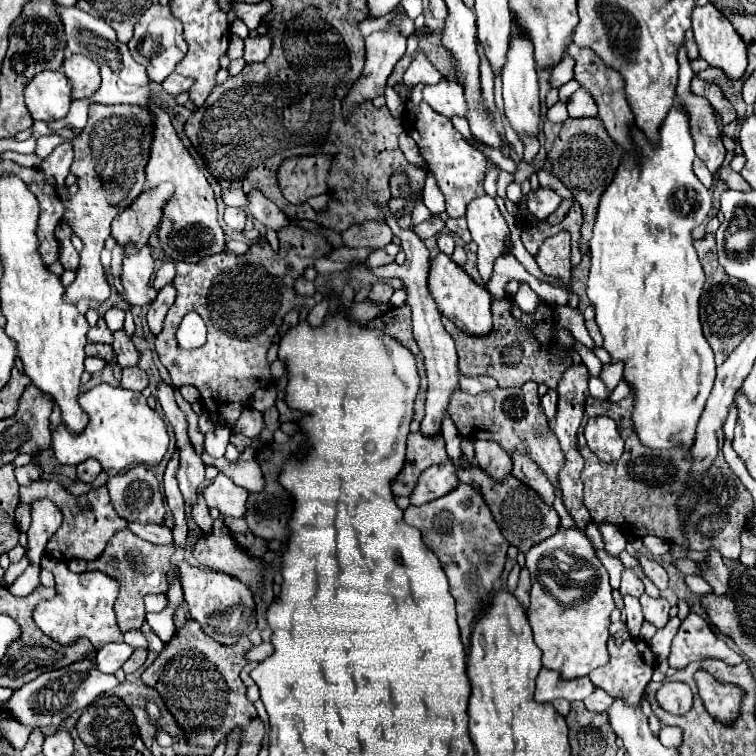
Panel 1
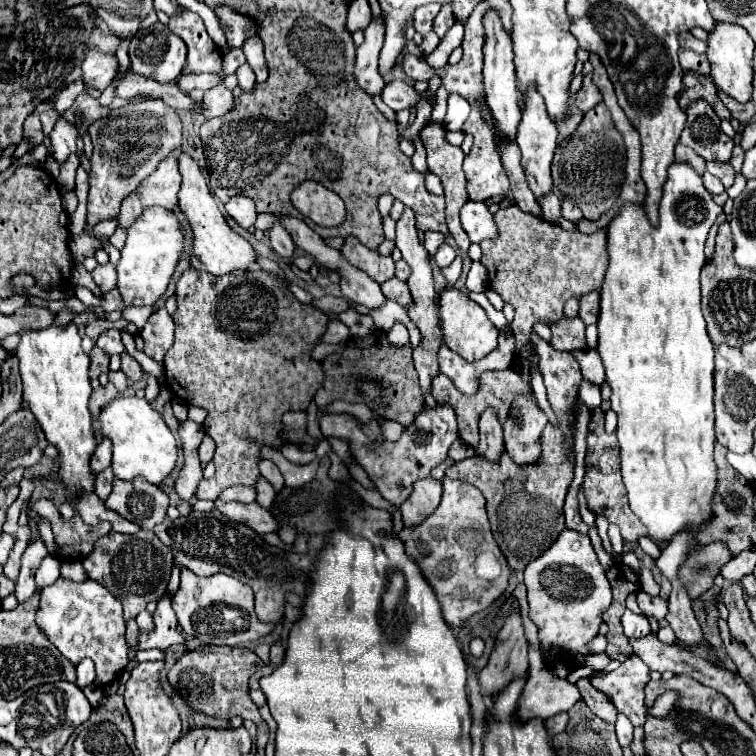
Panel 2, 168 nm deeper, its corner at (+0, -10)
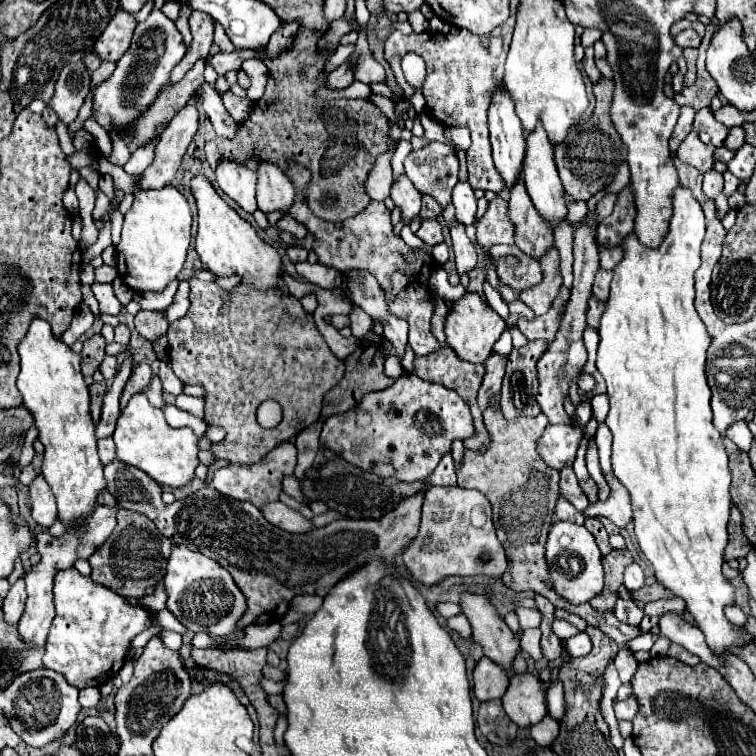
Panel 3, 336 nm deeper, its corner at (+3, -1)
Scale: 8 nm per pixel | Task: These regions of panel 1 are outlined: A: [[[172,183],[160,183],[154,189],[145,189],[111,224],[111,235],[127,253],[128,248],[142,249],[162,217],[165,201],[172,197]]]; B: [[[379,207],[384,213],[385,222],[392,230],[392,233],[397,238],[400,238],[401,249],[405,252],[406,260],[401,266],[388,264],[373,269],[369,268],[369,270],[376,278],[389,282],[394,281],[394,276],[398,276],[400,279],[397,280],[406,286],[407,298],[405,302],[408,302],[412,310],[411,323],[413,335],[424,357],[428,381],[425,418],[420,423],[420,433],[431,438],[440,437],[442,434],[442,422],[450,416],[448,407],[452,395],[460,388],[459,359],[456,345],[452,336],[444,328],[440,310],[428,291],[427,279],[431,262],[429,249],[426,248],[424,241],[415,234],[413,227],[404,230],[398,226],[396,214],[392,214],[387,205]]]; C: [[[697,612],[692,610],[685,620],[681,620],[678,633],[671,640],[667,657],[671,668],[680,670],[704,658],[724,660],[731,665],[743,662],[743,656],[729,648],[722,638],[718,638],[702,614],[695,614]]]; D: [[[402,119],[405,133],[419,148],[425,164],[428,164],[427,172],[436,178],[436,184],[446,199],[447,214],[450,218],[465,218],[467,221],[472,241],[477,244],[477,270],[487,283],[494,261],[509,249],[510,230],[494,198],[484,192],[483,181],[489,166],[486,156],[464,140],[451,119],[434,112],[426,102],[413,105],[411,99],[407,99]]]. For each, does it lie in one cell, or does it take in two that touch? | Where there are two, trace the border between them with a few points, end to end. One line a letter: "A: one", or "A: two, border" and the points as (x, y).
A: one
B: one
C: one
D: two, border (485, 195), (475, 197), (467, 205), (464, 217)

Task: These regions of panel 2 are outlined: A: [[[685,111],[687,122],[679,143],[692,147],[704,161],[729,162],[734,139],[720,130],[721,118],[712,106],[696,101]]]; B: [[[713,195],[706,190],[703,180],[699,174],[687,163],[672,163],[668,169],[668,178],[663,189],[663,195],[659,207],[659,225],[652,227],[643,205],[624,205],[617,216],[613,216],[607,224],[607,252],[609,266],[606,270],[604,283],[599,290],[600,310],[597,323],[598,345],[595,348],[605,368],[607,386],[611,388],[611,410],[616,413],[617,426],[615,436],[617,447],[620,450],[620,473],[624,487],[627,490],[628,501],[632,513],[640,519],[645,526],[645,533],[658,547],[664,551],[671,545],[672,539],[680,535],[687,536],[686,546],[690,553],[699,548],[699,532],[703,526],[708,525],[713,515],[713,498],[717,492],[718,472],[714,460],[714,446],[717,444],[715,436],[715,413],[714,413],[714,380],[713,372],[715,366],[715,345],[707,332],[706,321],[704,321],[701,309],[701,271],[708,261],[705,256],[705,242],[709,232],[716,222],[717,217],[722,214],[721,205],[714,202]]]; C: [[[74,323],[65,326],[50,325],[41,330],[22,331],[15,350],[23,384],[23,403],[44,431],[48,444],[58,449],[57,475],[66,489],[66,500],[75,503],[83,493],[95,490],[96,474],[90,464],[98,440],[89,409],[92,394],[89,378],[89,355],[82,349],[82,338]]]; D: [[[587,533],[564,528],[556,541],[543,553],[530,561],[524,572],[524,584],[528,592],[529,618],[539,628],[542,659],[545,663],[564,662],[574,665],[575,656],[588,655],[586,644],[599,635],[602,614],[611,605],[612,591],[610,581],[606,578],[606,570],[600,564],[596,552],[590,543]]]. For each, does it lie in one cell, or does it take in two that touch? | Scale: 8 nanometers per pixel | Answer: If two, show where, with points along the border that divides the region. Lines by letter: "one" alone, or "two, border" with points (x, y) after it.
A: one
B: one
C: one
D: one

